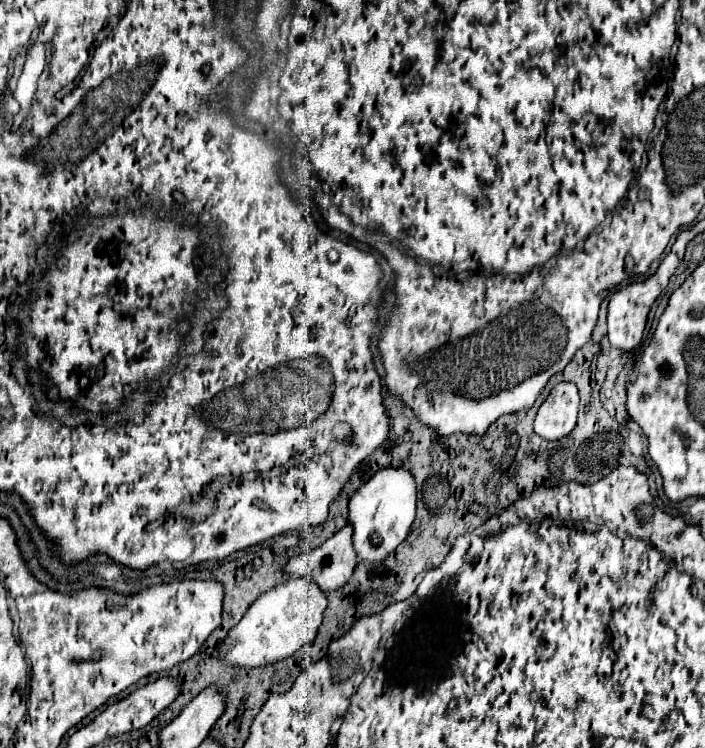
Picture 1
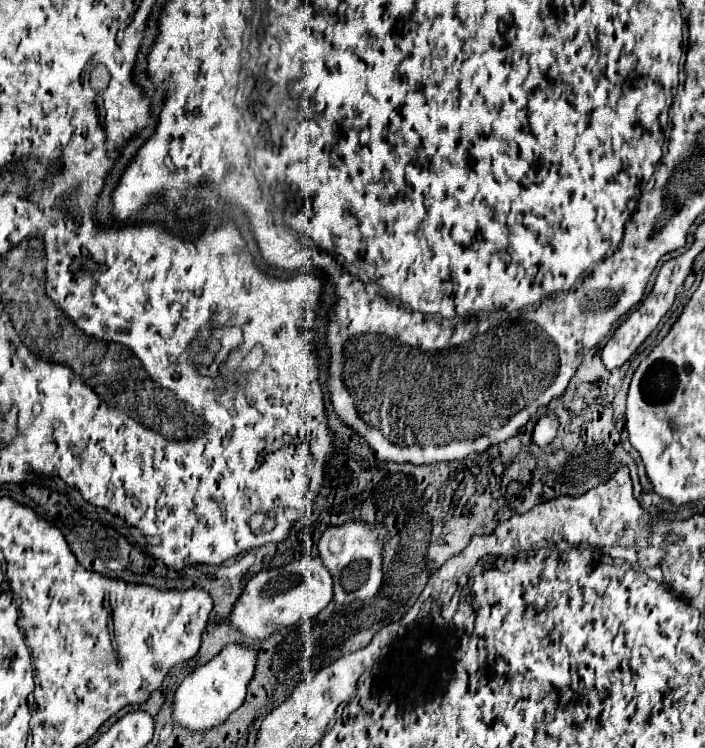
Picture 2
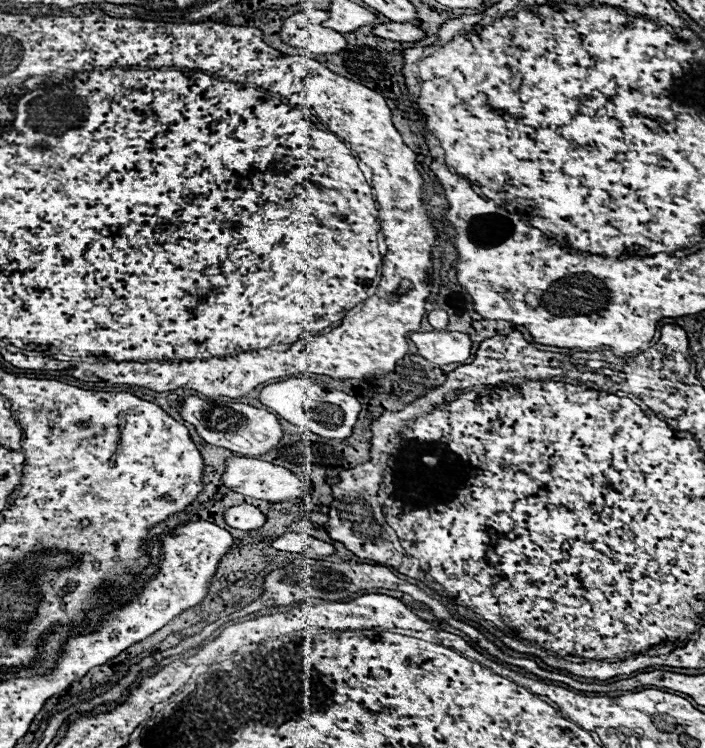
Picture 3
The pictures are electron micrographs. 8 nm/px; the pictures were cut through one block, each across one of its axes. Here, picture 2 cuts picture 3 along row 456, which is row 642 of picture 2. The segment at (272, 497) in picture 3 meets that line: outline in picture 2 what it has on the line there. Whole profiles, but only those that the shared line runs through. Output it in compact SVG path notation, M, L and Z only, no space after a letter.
M232 642L210 662L190 672L176 690L172 718L178 724L188 726L192 732L214 728L216 724L220 724L220 720L226 720L226 716L234 712L246 698L248 684L256 670L256 654L258 646L248 642Z

